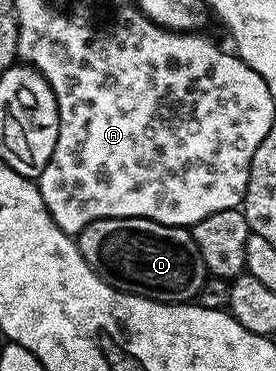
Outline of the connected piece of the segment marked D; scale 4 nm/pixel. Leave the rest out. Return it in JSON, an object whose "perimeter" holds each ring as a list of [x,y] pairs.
{"perimeter":[[[100,218],[78,233],[80,254],[104,282],[122,292],[147,296],[165,304],[193,301],[208,273],[190,236],[190,228],[177,228],[148,218]]]}

